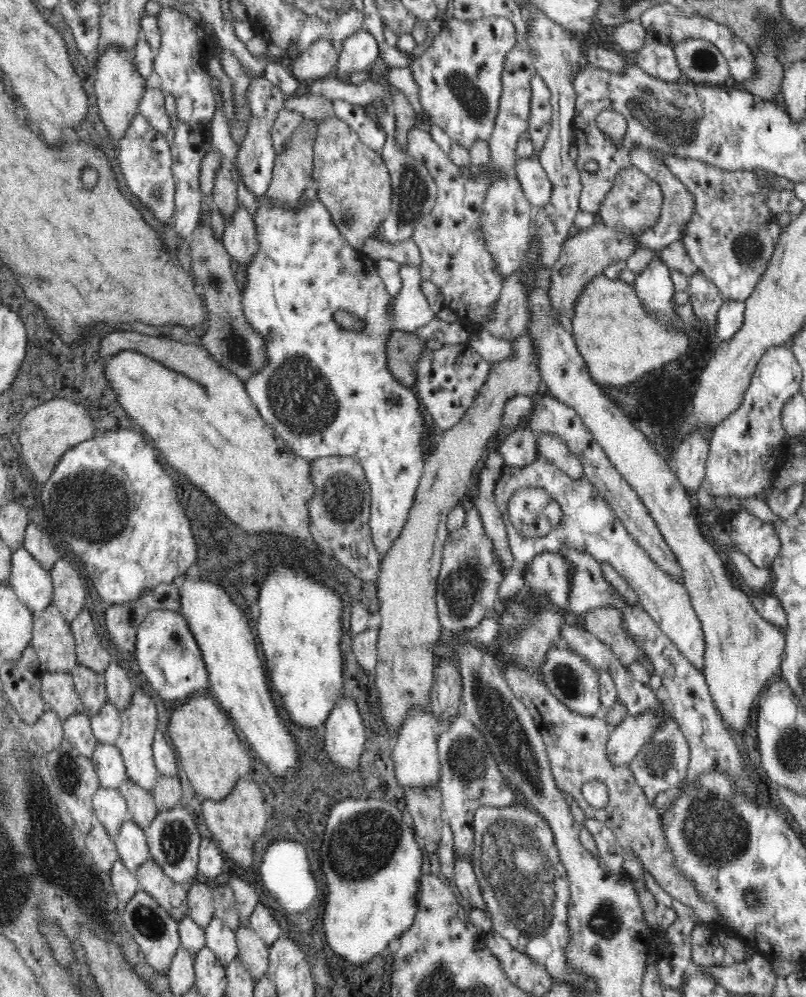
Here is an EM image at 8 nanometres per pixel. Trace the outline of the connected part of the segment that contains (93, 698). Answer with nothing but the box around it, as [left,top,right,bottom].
[71,663,108,717]

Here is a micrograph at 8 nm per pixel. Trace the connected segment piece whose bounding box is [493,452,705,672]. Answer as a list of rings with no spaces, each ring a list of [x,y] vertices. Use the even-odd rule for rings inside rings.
[[[536,452],[534,462],[525,467],[504,465],[494,487],[495,503],[502,521],[507,528],[509,547],[517,562],[530,562],[537,554],[558,553],[563,545],[578,552],[585,552],[600,563],[612,565],[629,583],[638,595],[640,606],[654,619],[662,632],[680,649],[680,652],[698,670],[705,663],[705,640],[697,612],[693,609],[689,594],[683,583],[670,578],[636,543],[636,539],[626,531],[622,521],[615,516],[610,503],[598,494],[584,478],[572,479],[558,467],[548,463],[548,459]],[[519,488],[542,488],[560,505],[562,521],[557,528],[543,537],[524,537],[510,522],[507,509],[508,500]]]

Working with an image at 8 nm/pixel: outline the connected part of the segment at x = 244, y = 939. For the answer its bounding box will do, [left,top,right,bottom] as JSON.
[235,926,269,981]

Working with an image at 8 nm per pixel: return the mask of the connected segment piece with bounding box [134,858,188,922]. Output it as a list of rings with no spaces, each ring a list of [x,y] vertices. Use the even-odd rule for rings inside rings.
[[[149,858],[134,873],[139,888],[154,897],[176,922],[188,915],[187,886],[172,881],[154,859]]]

